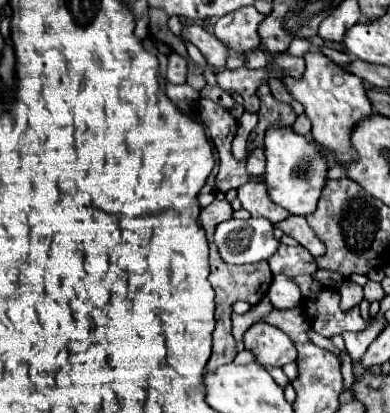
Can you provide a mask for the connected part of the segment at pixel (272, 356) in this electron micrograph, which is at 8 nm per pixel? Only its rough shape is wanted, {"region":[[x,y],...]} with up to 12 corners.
{"region":[[262,321],[246,331],[244,347],[260,365],[296,361],[290,337]]}

